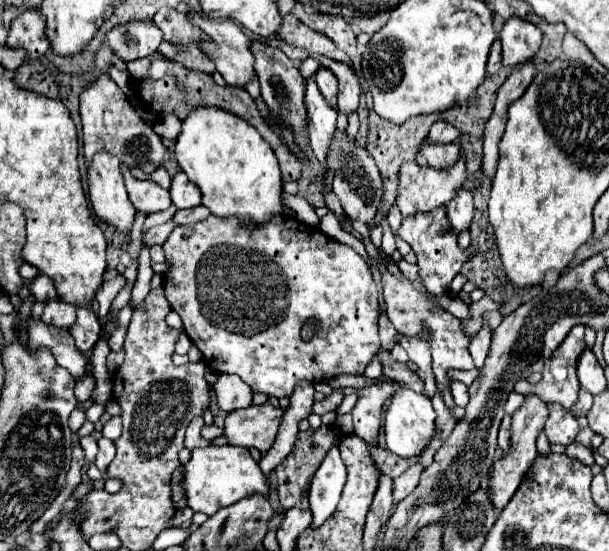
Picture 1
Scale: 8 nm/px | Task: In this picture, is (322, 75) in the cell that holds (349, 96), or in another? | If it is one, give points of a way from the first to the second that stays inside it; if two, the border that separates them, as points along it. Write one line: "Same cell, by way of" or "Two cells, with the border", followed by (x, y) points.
Two cells, with the border (322, 66), (326, 67), (327, 69), (330, 69), (330, 72), (333, 72), (334, 76), (338, 79), (338, 103), (336, 108)

